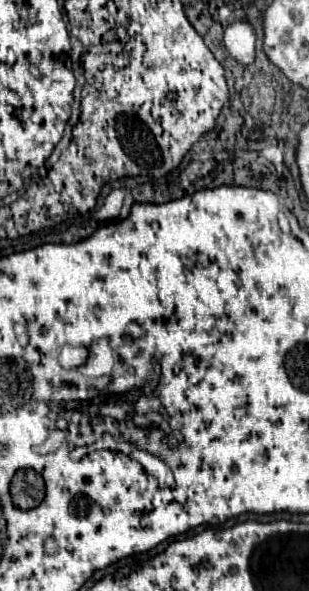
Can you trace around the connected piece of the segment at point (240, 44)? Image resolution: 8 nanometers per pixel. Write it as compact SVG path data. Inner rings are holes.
M228 27L224 33L224 45L228 53L240 63L254 61L254 31L252 27Z

